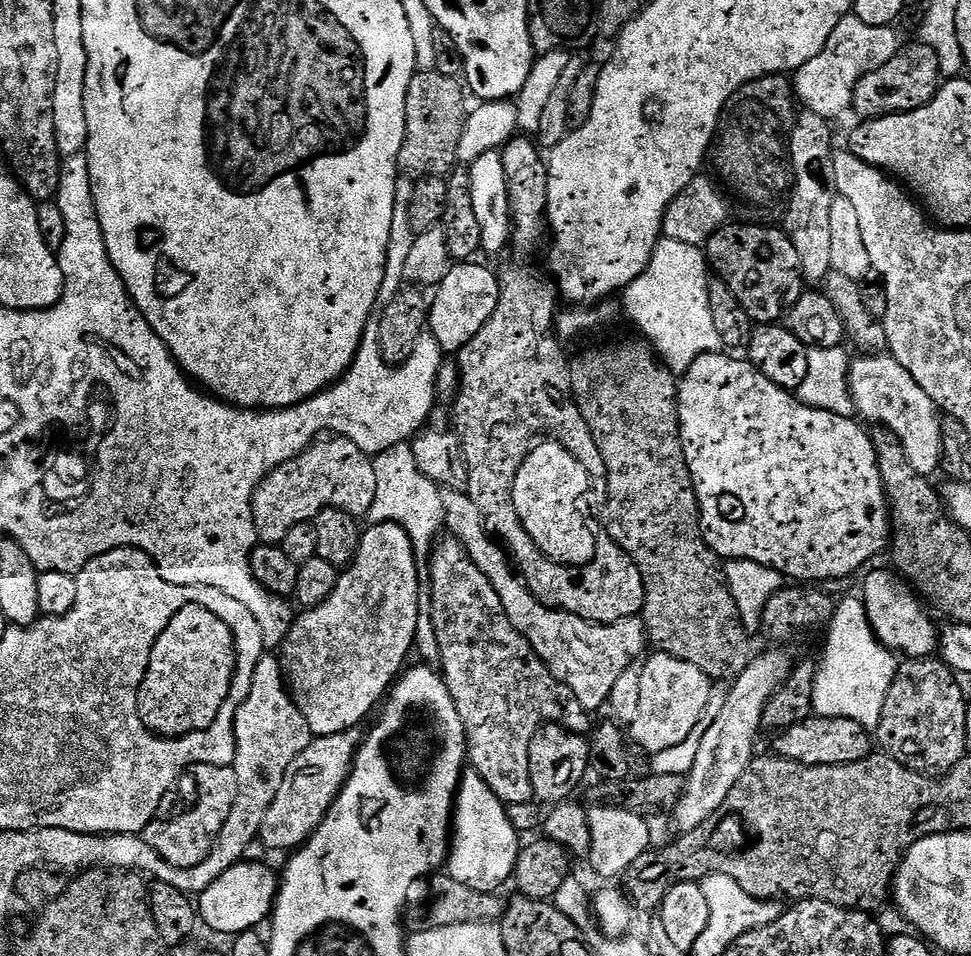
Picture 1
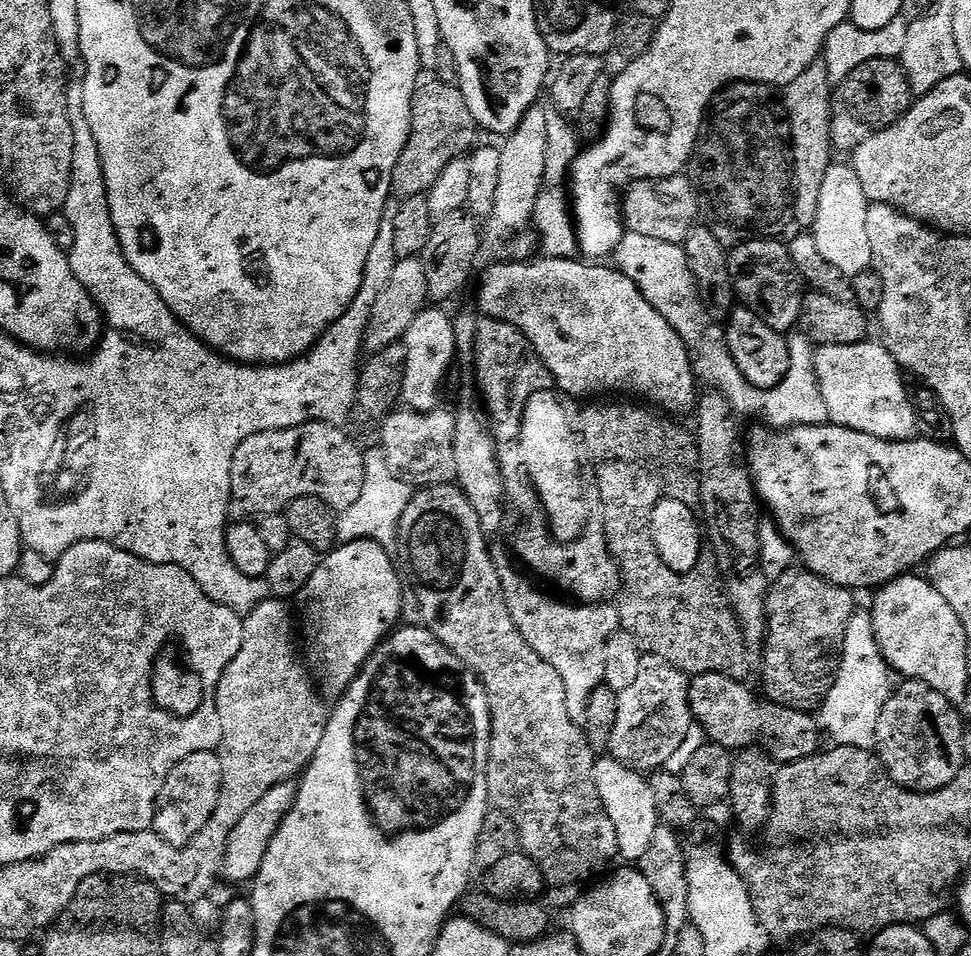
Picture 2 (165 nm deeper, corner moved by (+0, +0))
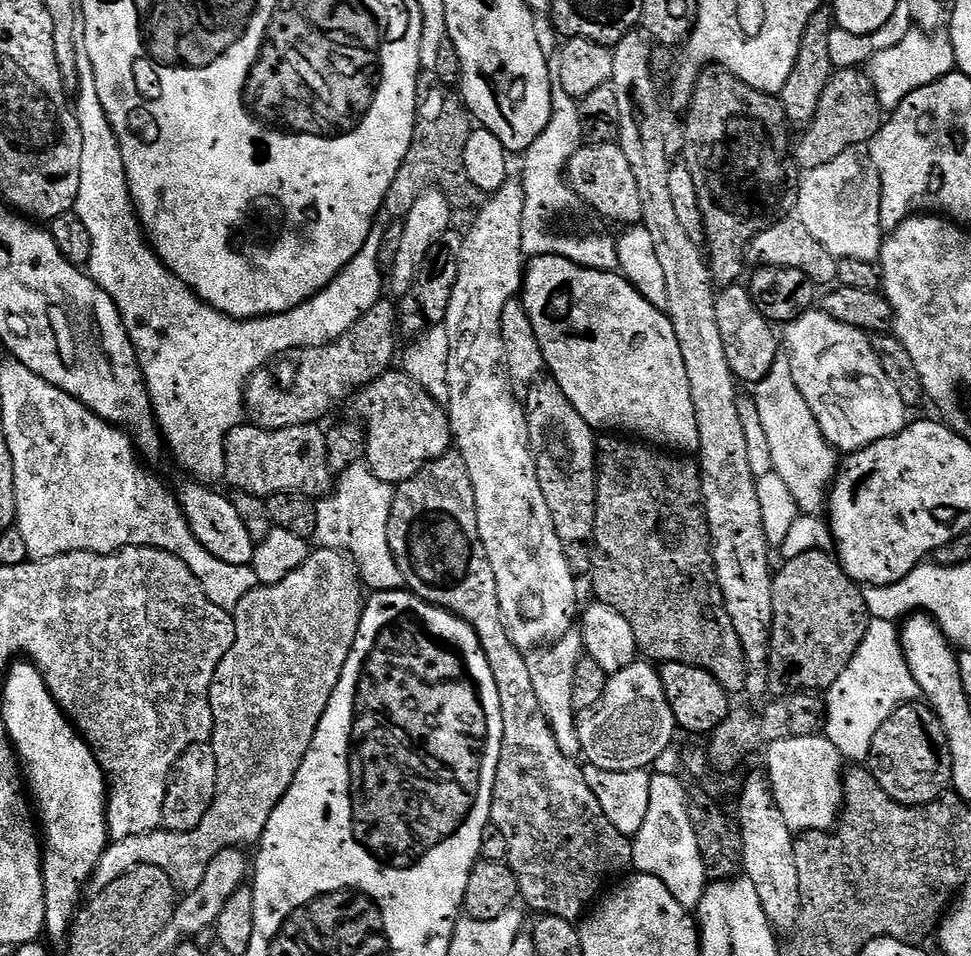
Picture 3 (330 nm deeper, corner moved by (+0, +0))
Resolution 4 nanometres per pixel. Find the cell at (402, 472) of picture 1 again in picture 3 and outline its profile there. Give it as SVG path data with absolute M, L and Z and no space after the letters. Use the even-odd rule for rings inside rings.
M361 462L339 473L331 491L315 501L316 525L310 535L311 543L316 548L343 552L356 565L363 587L372 588L368 590L373 593L394 592L404 584L388 541L393 495L393 485L374 478L367 463Z

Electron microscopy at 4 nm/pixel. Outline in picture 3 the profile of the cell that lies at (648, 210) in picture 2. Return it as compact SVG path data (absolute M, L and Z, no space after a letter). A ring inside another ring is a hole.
M592 142L581 146L567 162L566 179L579 199L584 204L588 203L598 215L624 224L620 226L632 226L641 219L642 202L639 200L634 174L618 143Z

